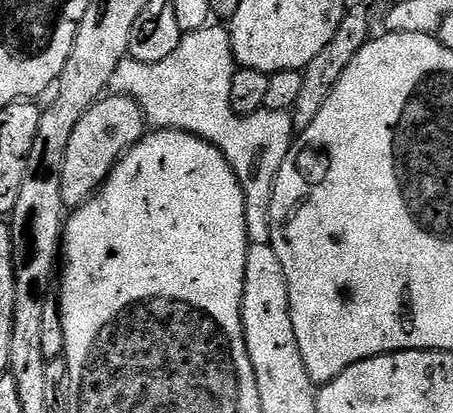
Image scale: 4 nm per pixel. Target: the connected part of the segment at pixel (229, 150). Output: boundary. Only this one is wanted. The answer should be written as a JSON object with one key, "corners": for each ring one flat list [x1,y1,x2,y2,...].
{"corners":[[209,26,181,35,178,50,162,62,147,64,126,58,114,70,110,88,113,93,129,96,143,110,145,121,153,129,170,128,192,132,210,142,224,156,242,186,246,206,246,234,249,244,271,241,270,202,274,182,286,154,292,148,291,112,261,110,240,116,230,106,230,82,234,71,232,43,227,27]]}

